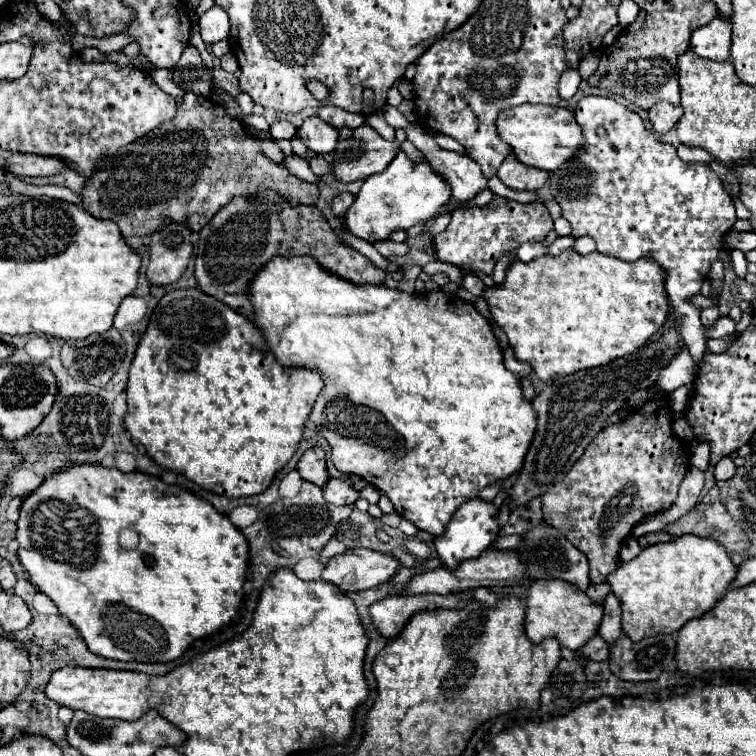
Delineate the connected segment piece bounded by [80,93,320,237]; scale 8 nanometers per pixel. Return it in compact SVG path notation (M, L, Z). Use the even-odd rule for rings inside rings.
M186 93L184 103L178 107L178 113L172 121L166 121L152 133L124 145L120 153L106 157L104 167L96 169L92 177L86 179L80 199L82 207L92 217L114 221L122 237L144 237L172 221L186 221L192 231L200 231L234 195L254 195L258 189L274 189L284 195L290 205L314 205L320 195L318 185L306 183L292 175L284 161L274 163L270 157L266 157L262 153L262 141L252 137L244 123L230 117L220 103L208 97Z

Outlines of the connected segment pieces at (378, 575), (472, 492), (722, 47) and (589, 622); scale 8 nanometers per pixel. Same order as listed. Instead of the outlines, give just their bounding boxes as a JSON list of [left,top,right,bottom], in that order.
[[322,549,400,593],[248,257,536,537],[690,15,732,61],[524,581,604,649]]

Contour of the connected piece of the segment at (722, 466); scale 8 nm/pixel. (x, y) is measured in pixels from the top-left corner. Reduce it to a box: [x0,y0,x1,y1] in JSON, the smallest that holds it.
[714,457,736,479]

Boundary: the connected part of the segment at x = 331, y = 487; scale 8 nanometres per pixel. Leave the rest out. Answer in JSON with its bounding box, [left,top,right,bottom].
[324,479,360,505]

